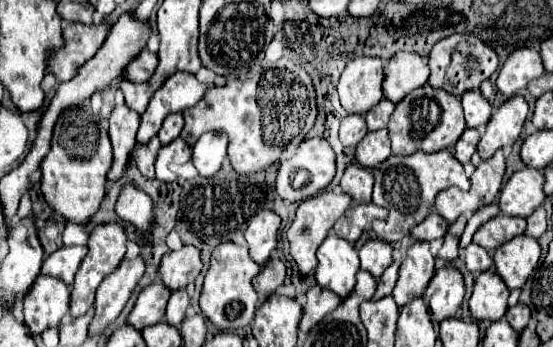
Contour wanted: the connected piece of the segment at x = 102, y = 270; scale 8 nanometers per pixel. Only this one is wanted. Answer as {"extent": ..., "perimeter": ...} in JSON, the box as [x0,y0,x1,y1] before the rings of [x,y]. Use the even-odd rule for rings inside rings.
{"extent":[71,223,127,317],"perimeter":[[[105,223],[105,225],[97,225],[89,237],[89,251],[75,275],[75,283],[73,283],[73,289],[71,289],[71,317],[81,317],[91,305],[93,305],[93,299],[95,299],[95,291],[97,287],[101,285],[101,281],[113,273],[123,255],[125,255],[125,241],[127,241],[127,235],[123,231],[123,225],[119,223]]]}

